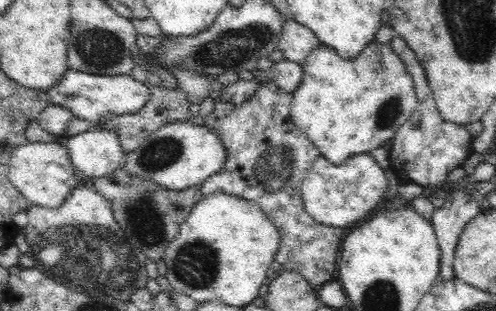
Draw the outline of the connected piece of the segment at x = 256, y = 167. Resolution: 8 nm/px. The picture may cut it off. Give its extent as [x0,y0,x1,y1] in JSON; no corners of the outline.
[198,80,344,289]

